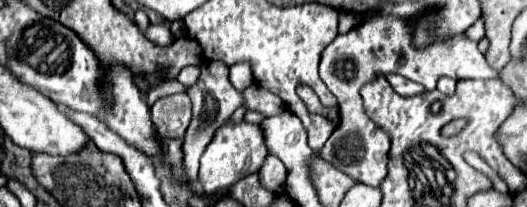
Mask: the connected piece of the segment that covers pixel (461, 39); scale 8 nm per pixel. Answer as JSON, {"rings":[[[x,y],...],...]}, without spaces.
{"rings":[[[373,16],[363,24],[359,24],[357,28],[353,28],[349,34],[339,34],[323,50],[319,74],[339,102],[339,126],[333,130],[333,134],[319,152],[319,156],[325,162],[333,164],[341,172],[347,172],[353,180],[359,180],[375,188],[387,176],[391,138],[365,114],[359,94],[359,88],[371,78],[377,78],[379,74],[395,72],[423,84],[427,90],[436,88],[437,80],[441,76],[449,76],[453,80],[499,78],[499,72],[487,64],[485,56],[478,48],[478,42],[469,40],[465,32],[459,32],[449,38],[439,38],[435,36],[435,30],[437,30],[435,20],[427,18],[427,32],[433,36],[433,42],[429,46],[419,48],[413,44],[415,34],[413,24],[399,22],[399,18]]]}

